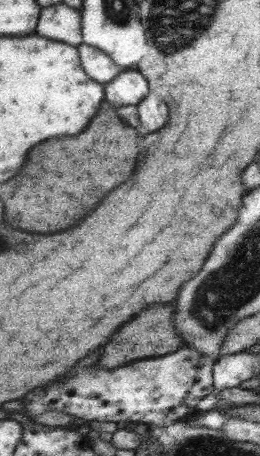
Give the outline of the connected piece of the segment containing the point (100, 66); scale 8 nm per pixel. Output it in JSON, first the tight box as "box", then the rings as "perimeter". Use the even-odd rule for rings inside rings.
{"box":[80,42,121,85],"perimeter":[[[83,42],[80,49],[81,64],[84,70],[94,81],[102,85],[109,84],[121,74],[121,65],[102,49],[94,48],[93,45]]]}

